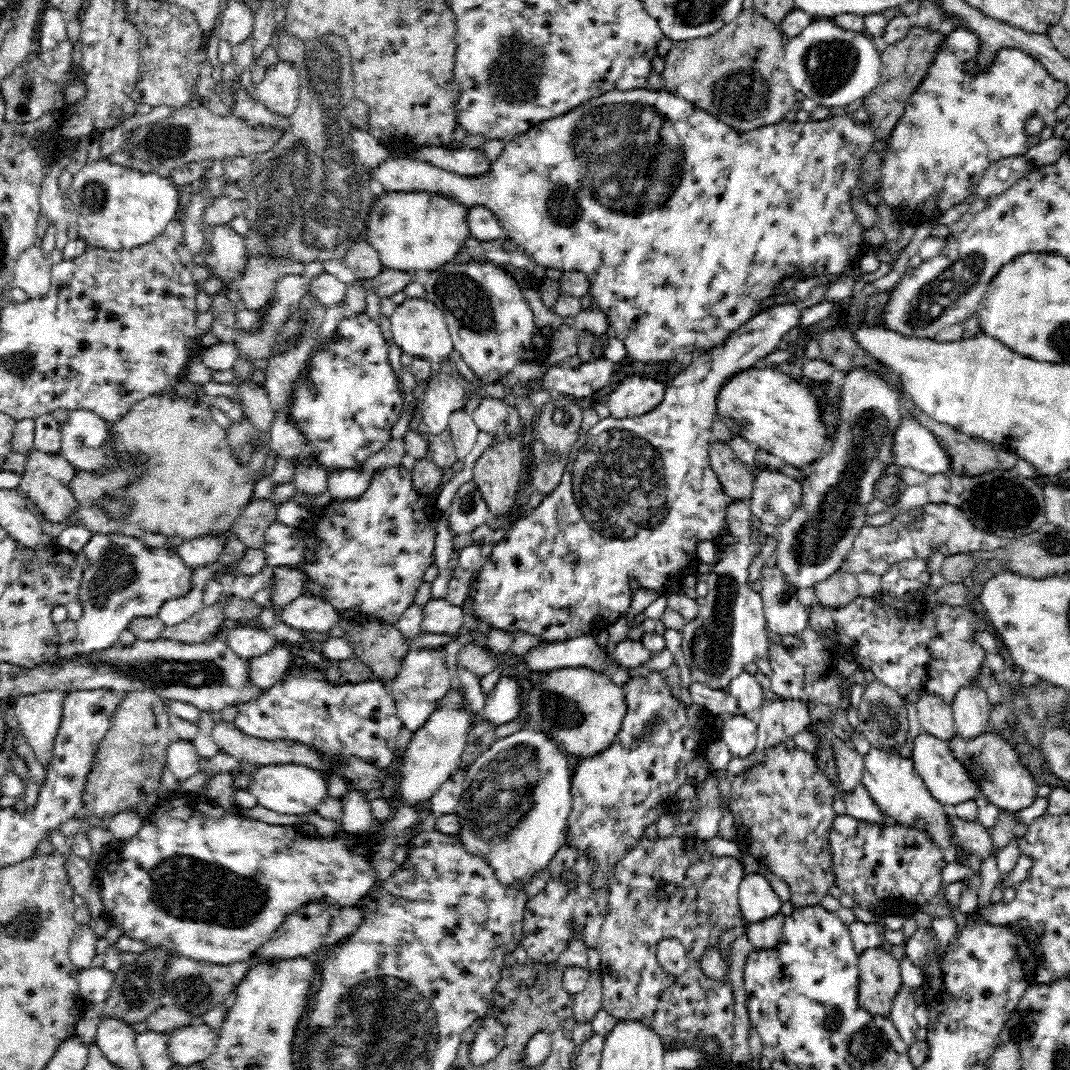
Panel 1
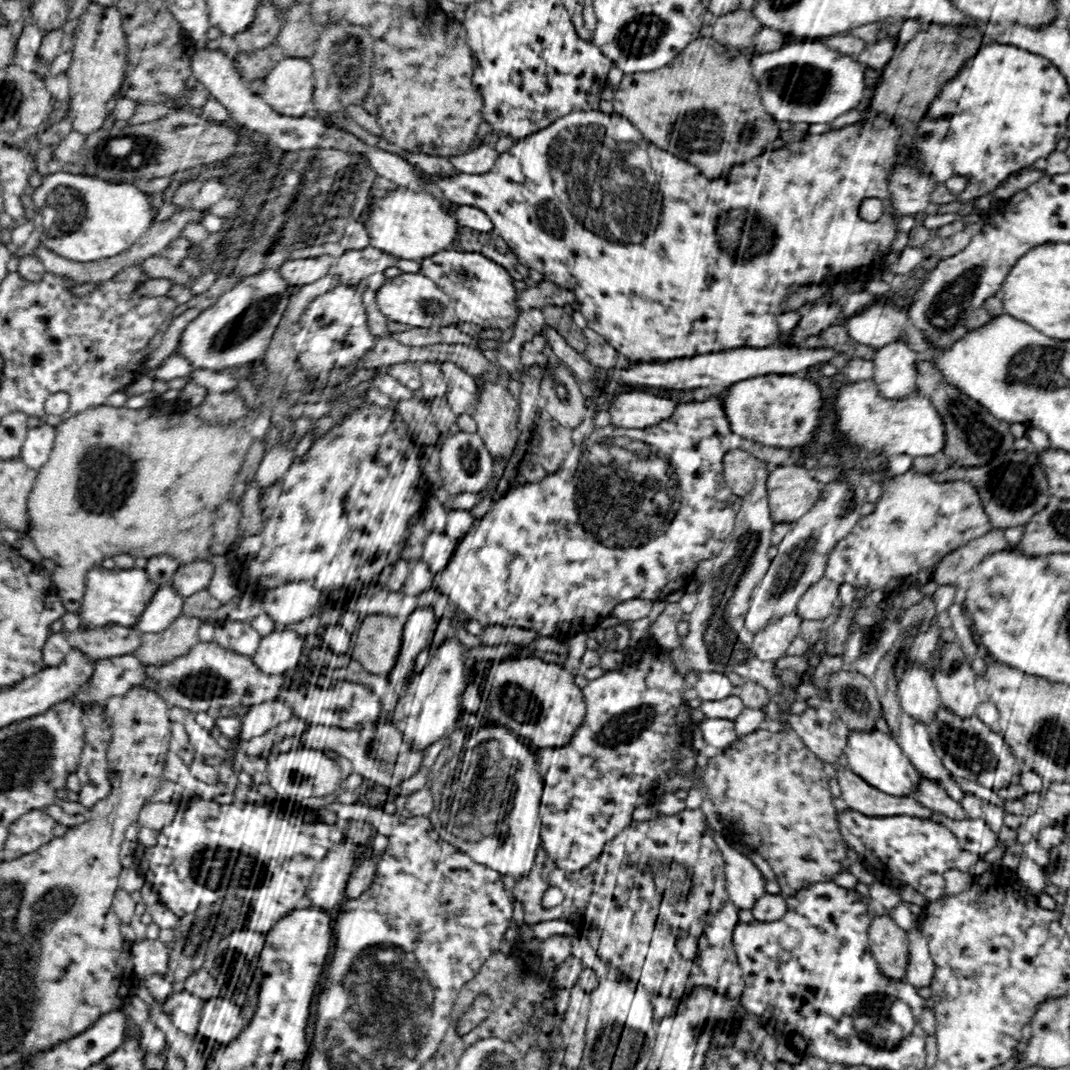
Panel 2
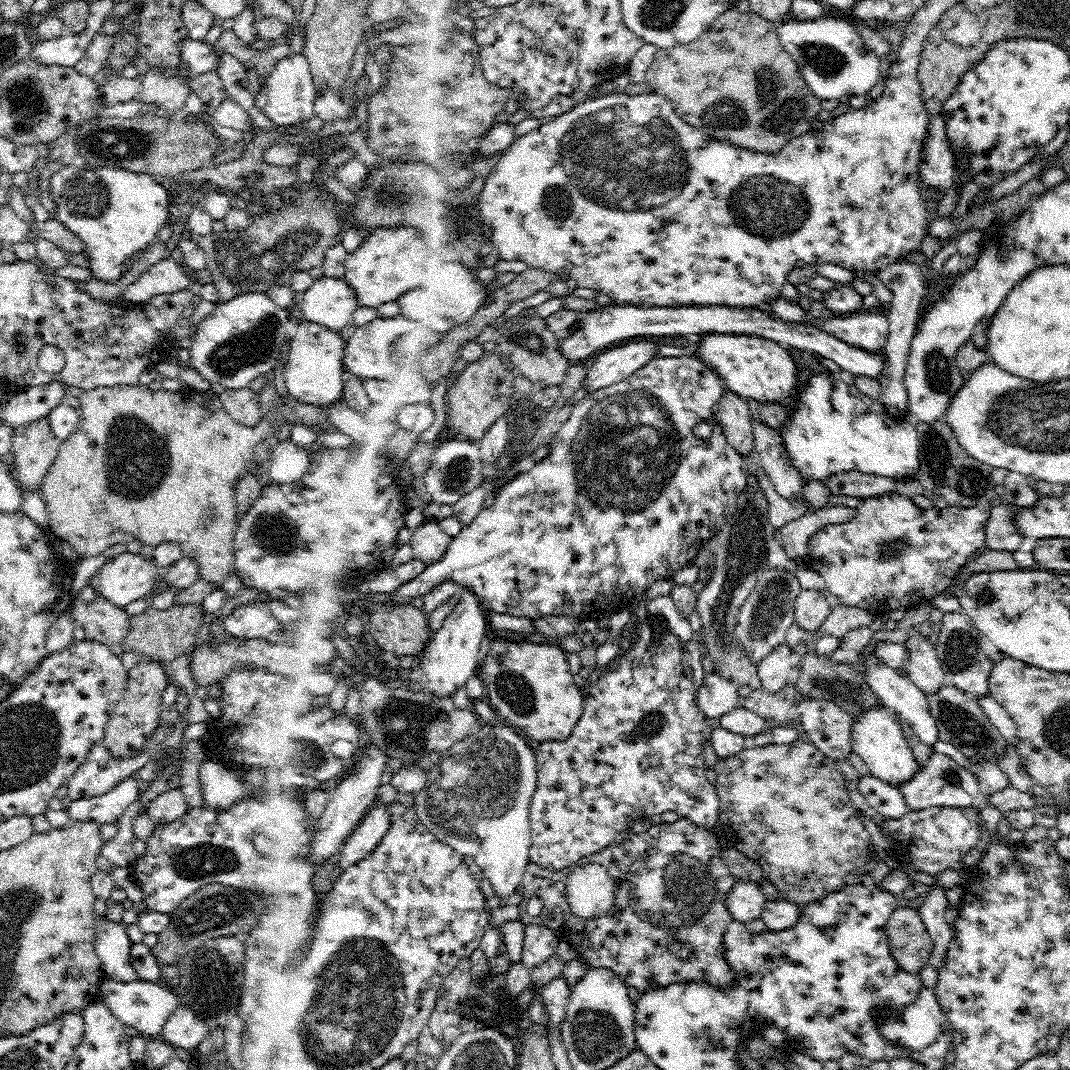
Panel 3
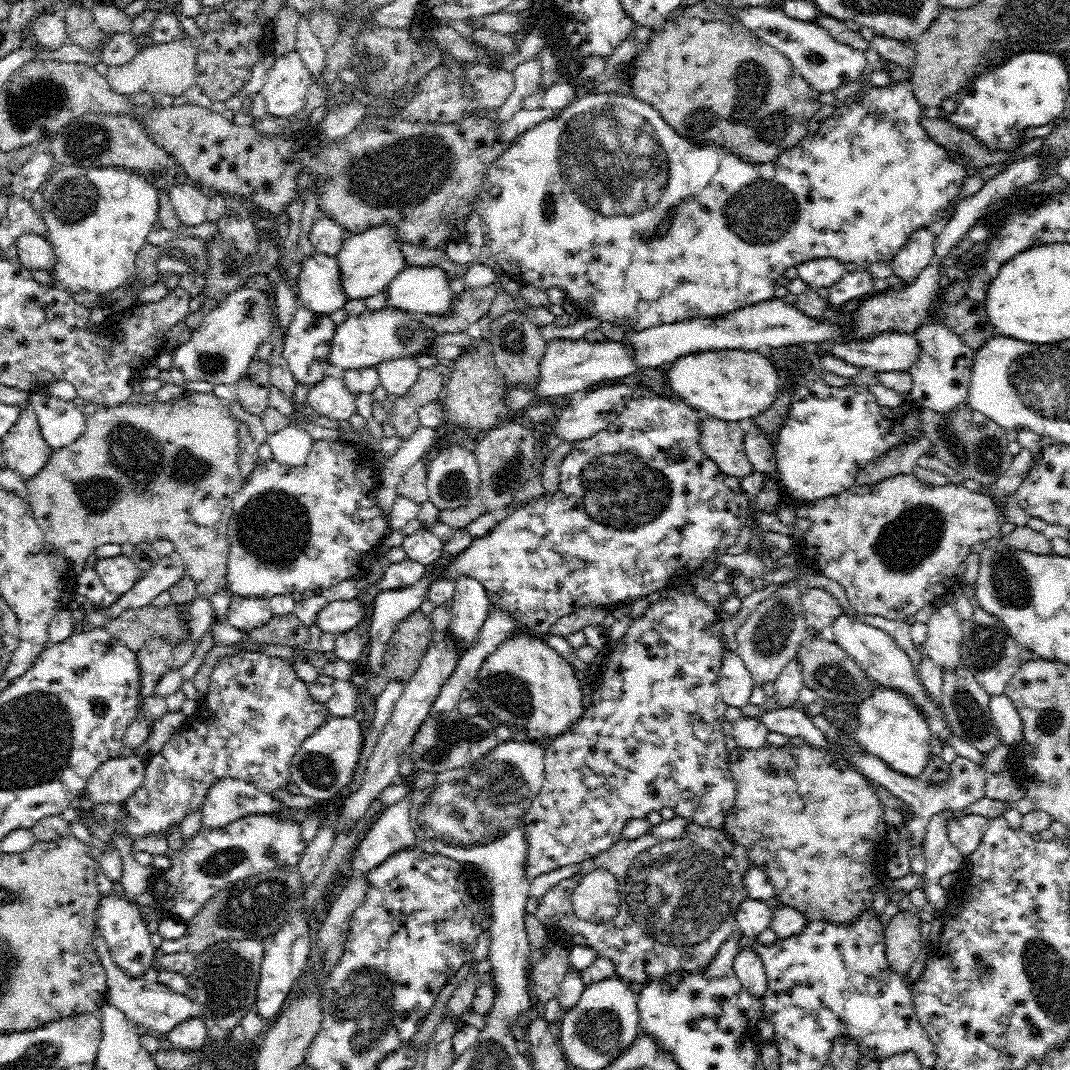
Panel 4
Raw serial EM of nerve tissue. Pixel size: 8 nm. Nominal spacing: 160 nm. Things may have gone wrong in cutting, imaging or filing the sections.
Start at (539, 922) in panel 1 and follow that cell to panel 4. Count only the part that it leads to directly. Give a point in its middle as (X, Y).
(680, 884)

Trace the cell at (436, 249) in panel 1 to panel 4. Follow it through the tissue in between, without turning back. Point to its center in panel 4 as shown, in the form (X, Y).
(367, 261)

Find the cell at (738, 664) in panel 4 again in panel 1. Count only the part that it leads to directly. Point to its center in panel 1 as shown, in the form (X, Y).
(745, 688)

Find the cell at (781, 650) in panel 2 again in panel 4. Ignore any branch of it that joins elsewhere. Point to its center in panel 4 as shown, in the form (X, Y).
(787, 687)

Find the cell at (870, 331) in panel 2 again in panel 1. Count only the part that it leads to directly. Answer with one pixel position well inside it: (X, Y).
(1057, 416)

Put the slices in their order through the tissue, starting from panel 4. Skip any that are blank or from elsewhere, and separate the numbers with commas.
4, 3, 2, 1

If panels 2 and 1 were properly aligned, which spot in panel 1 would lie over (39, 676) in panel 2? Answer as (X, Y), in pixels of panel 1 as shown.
(41, 654)

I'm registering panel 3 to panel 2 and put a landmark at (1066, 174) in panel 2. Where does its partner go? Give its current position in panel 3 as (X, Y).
(1069, 180)

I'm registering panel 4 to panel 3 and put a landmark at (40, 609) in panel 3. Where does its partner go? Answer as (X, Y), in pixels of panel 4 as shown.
(43, 606)

